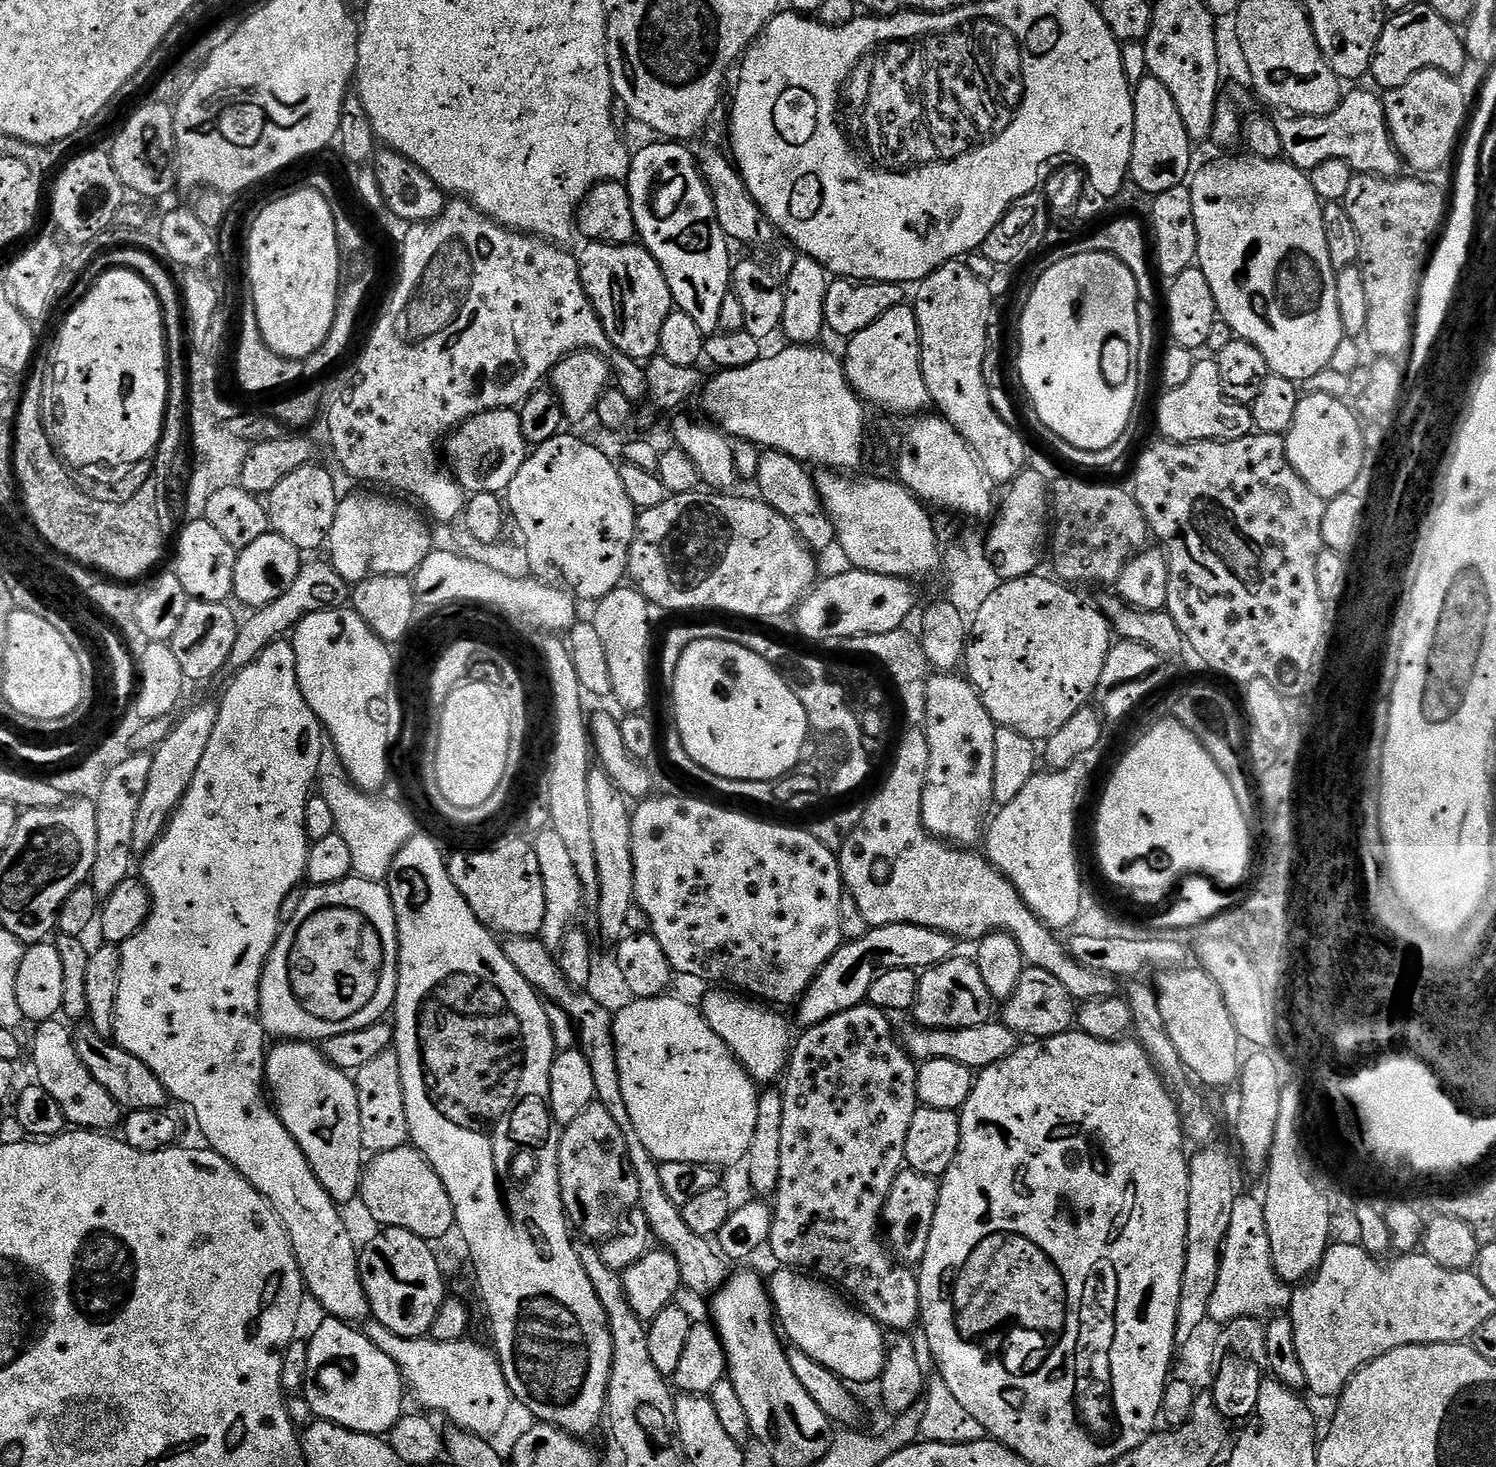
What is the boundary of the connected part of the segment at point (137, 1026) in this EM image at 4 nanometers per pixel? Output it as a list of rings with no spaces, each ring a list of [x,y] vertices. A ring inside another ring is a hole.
[[[281,638],[270,646],[266,646],[241,672],[231,677],[228,689],[224,692],[224,701],[219,701],[218,722],[214,722],[214,734],[210,734],[210,742],[206,745],[206,754],[202,754],[202,762],[198,762],[198,770],[194,770],[194,778],[182,798],[182,802],[172,814],[164,832],[158,838],[158,842],[143,857],[144,873],[142,879],[148,890],[150,907],[148,917],[144,924],[125,944],[119,945],[120,949],[120,977],[118,978],[118,1002],[116,1003],[116,1027],[114,1029],[115,1043],[122,1050],[134,1054],[138,1062],[150,1066],[150,1070],[162,1082],[162,1086],[168,1091],[173,1101],[185,1104],[192,1111],[200,1132],[204,1135],[203,1143],[212,1151],[217,1152],[262,1198],[270,1202],[270,1206],[278,1214],[286,1234],[290,1238],[290,1246],[294,1250],[294,1258],[300,1267],[300,1273],[304,1275],[304,1286],[307,1295],[313,1296],[321,1303],[329,1317],[346,1320],[349,1322],[364,1322],[369,1319],[368,1299],[362,1286],[360,1277],[360,1258],[358,1249],[351,1242],[350,1235],[346,1234],[346,1228],[340,1217],[340,1209],[326,1194],[326,1190],[318,1182],[314,1170],[310,1170],[310,1162],[306,1162],[306,1154],[294,1142],[290,1130],[280,1121],[276,1109],[270,1103],[266,1095],[266,1081],[264,1078],[264,1061],[266,1059],[266,1033],[260,1024],[260,979],[264,964],[268,960],[270,950],[276,944],[276,938],[282,927],[282,915],[284,899],[299,886],[300,880],[305,879],[308,870],[308,850],[310,841],[307,830],[304,829],[304,815],[307,802],[313,795],[314,785],[321,775],[320,759],[324,756],[324,744],[326,748],[326,733],[324,725],[310,710],[306,698],[300,689],[298,682],[298,670],[296,669],[296,655],[291,639]]]

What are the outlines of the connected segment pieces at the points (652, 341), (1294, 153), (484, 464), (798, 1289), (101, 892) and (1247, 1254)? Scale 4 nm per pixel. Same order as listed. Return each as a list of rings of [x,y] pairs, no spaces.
[[[588,242],[585,248],[578,252],[580,262],[580,281],[602,322],[612,347],[630,358],[647,362],[657,355],[662,338],[662,322],[674,310],[670,286],[666,286],[666,278],[658,266],[658,262],[639,243],[631,244],[602,244]]]
[[[1352,92],[1349,96],[1347,93],[1338,107],[1325,116],[1288,114],[1283,117],[1285,120],[1277,119],[1278,134],[1282,138],[1288,163],[1295,168],[1311,170],[1327,160],[1344,160],[1356,174],[1399,177],[1402,169],[1400,151],[1394,146],[1388,132],[1381,97],[1372,92]]]
[[[499,408],[471,416],[447,437],[448,464],[453,476],[464,487],[465,493],[507,493],[514,474],[528,461],[530,446],[522,434],[522,422],[516,408]]]
[[[777,1269],[769,1277],[769,1295],[774,1312],[783,1332],[793,1347],[802,1350],[822,1367],[830,1369],[840,1379],[850,1384],[875,1383],[883,1375],[887,1360],[887,1343],[883,1328],[866,1312],[852,1305],[835,1287],[795,1269]]]
[[[133,751],[125,760],[118,762],[110,774],[106,774],[106,782],[102,782],[102,790],[94,798],[98,847],[94,850],[90,883],[101,902],[108,900],[110,894],[114,894],[114,890],[118,890],[118,886],[133,875],[132,859],[137,855],[134,850],[134,825],[138,818],[138,806],[142,806],[142,794],[146,794],[146,782],[150,782],[151,761],[147,751]]]
[[[1237,1195],[1230,1218],[1230,1229],[1221,1252],[1218,1283],[1210,1298],[1209,1319],[1217,1324],[1227,1324],[1247,1317],[1262,1320],[1289,1309],[1292,1294],[1293,1289],[1280,1279],[1273,1268],[1263,1201],[1259,1197]]]

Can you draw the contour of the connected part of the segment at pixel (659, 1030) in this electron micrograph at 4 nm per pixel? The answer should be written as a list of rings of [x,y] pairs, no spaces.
[[[673,994],[655,996],[654,998],[642,998],[641,1000],[629,999],[629,1004],[619,1013],[612,1017],[612,1033],[616,1043],[616,1053],[618,1054],[618,1074],[622,1082],[622,1099],[626,1101],[626,1110],[630,1114],[630,1122],[634,1122],[634,1130],[638,1133],[638,1138],[642,1138],[642,1146],[650,1150],[650,1154],[660,1164],[666,1162],[694,1162],[695,1164],[710,1164],[721,1166],[720,1164],[737,1164],[743,1161],[750,1150],[750,1138],[754,1138],[754,1126],[758,1122],[758,1102],[760,1092],[758,1085],[748,1072],[738,1063],[736,1055],[728,1049],[728,1044],[710,1030],[710,1022],[706,1022],[703,1011],[692,1004],[687,1004],[684,1000],[679,1000]]]

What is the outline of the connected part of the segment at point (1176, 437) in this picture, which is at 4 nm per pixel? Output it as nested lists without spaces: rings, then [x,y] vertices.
[[[1197,359],[1189,380],[1163,394],[1165,396],[1156,408],[1156,424],[1160,427],[1159,435],[1165,440],[1174,444],[1193,444],[1203,440],[1237,440],[1253,435],[1251,407],[1226,398],[1215,359]]]

